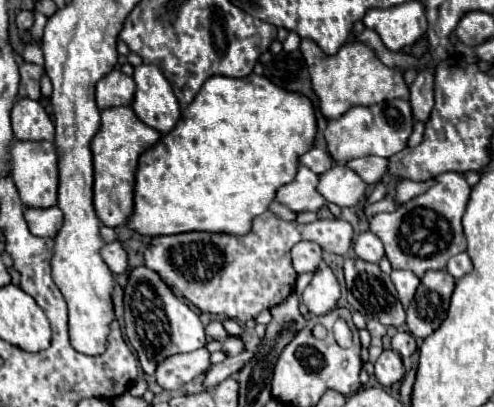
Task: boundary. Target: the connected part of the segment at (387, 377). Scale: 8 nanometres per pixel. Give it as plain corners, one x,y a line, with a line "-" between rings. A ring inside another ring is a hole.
384,350
376,362
376,378
382,386
392,386
396,382
400,382
406,374
406,368
402,364
400,354
396,354
394,350

